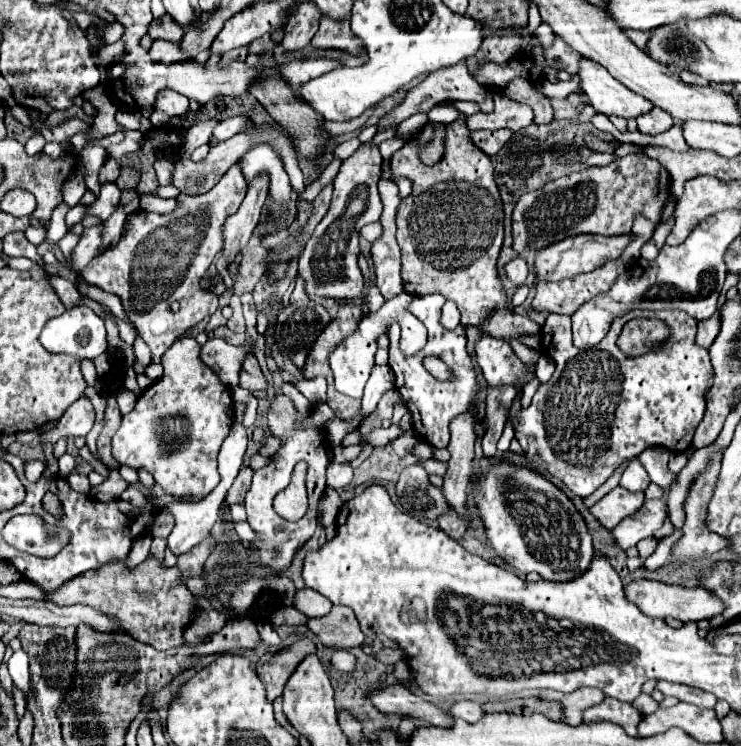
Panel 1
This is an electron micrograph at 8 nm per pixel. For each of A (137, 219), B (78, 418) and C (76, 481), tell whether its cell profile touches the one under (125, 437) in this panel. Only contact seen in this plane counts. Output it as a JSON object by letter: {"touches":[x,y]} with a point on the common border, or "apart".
{"A":{"touches":[177,339]},"B":"apart","C":"apart"}

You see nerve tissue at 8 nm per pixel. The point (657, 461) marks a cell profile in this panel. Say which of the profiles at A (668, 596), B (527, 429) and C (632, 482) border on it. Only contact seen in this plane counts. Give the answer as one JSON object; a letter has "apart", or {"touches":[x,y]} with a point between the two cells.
{"A":"apart","B":{"touches":[657,446]},"C":{"touches":[644,468]}}

